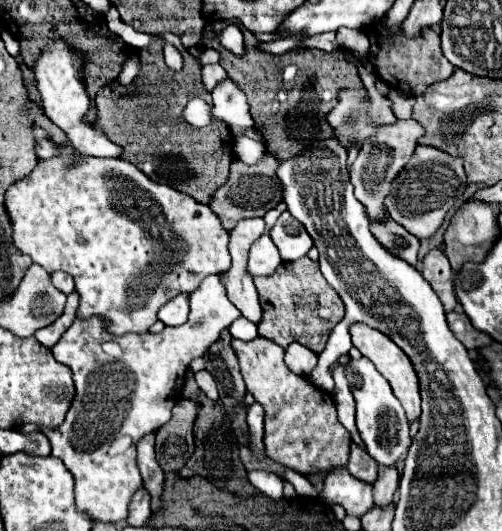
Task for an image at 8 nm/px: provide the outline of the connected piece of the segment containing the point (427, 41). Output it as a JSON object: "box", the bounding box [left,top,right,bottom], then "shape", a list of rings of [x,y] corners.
{"box":[364,20,454,96],"shape":[[[378,20],[378,22],[372,22],[370,26],[364,26],[364,32],[370,40],[368,60],[376,68],[378,78],[386,80],[390,88],[398,88],[402,92],[418,96],[430,84],[438,80],[446,80],[454,72],[454,66],[450,66],[450,62],[440,52],[438,34],[430,28],[422,28],[418,36],[406,38],[406,34],[402,32],[402,24],[390,26],[386,24],[386,20]]]}

